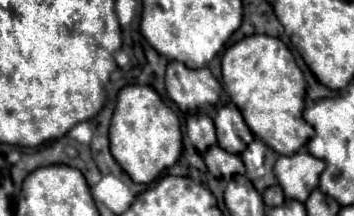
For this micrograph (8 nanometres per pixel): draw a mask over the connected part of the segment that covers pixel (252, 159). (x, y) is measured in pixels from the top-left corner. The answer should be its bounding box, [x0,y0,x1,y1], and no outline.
[240,138,278,194]

